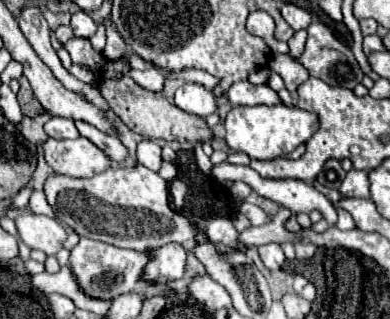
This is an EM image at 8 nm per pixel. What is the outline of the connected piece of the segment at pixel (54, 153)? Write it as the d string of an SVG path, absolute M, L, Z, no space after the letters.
M47 138L43 142L45 162L57 172L73 178L89 178L111 166L111 160L87 138L75 140L55 140Z

